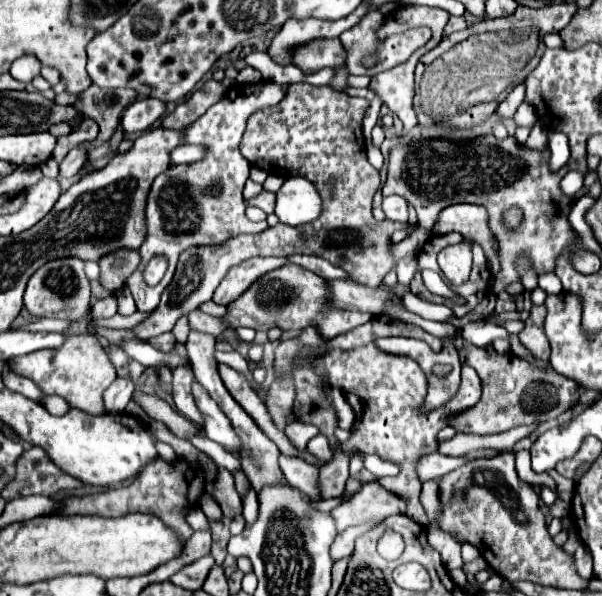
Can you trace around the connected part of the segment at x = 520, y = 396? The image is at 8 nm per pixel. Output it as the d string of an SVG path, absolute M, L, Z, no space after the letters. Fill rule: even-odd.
M462 337L454 339L454 347L460 361L470 365L482 379L482 399L468 411L452 419L452 427L460 433L492 435L508 431L516 425L530 425L534 421L544 421L544 417L558 417L562 411L578 403L578 383L558 375L556 371L538 371L526 361L518 359L514 353L496 353L492 345L476 347Z

